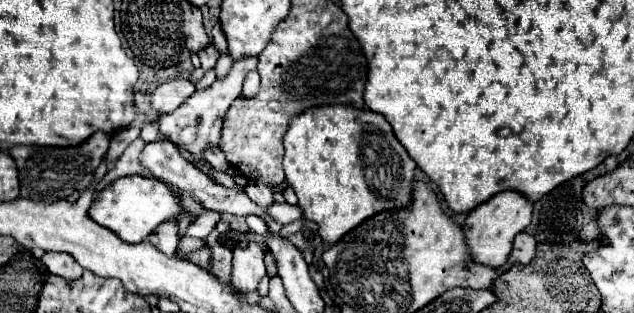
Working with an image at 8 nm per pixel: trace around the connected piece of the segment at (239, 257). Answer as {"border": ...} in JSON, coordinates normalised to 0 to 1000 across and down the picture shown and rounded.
{"border":[[[386,757],[386,789],[371,789],[368,802],[368,917],[380,936],[399,936],[409,917],[409,898],[421,879],[415,840],[415,789],[402,757]]]}

